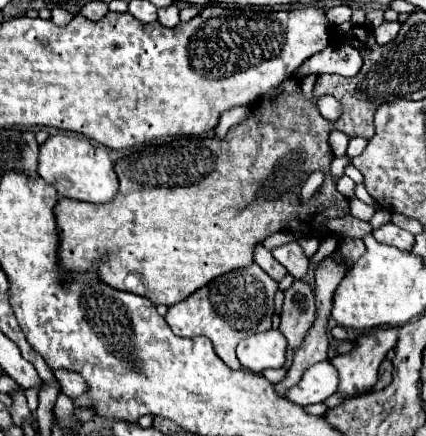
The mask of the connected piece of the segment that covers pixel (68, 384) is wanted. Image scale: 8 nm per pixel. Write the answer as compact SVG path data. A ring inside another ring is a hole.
M59 369L59 371L53 371L53 375L59 381L61 391L69 397L81 397L81 393L87 393L89 389L89 385L85 385L85 379L79 373L69 373L65 369Z

